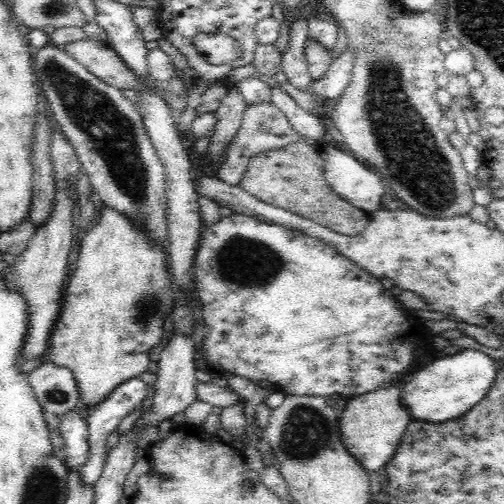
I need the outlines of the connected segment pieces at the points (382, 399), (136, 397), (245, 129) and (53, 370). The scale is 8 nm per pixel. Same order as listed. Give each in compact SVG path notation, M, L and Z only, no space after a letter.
M398 380L388 388L376 388L372 392L353 397L347 401L342 413L338 413L344 447L367 471L374 472L385 468L396 454L396 449L412 420L407 408L401 404L400 393L405 382L406 380Z
M134 377L125 380L120 386L116 386L110 396L105 398L98 404L98 406L92 406L87 409L87 425L90 429L90 436L88 436L89 453L87 461L79 467L79 477L81 482L85 486L94 486L96 480L100 478L107 457L106 442L108 436L112 431L116 431L119 424L122 424L125 416L128 416L130 412L134 412L138 406L142 404L142 400L146 398L148 390L146 390L146 384L142 381L141 377Z
M272 102L247 106L247 110L242 117L240 130L231 140L226 150L225 161L218 168L216 176L228 184L239 185L244 176L244 172L246 172L246 168L248 168L248 164L250 164L254 156L258 156L258 154L262 154L266 150L286 148L290 144L298 141L306 142L316 148L320 147L318 142L301 138L301 136L295 134L292 125L288 122L288 117Z
M45 359L42 366L38 366L29 374L29 383L36 395L36 400L40 403L44 412L52 412L56 416L64 416L68 410L71 410L80 402L80 393L72 372L68 368L62 368L52 363L52 360Z

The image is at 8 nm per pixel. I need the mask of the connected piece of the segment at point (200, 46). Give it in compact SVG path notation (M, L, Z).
M218 32L196 34L193 43L204 60L213 65L230 64L243 52L238 39Z

